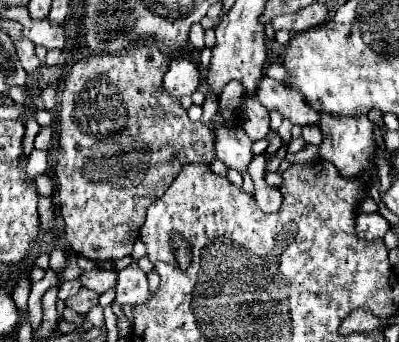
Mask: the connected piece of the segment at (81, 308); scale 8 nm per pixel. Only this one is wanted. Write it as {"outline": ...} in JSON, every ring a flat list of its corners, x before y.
{"outline":[[80,288,78,294,74,294,72,298,66,300,66,306,68,306,70,310,78,312,78,314,84,314,84,312,88,312,92,306,98,304,98,298,100,298,98,292,88,290,88,288]]}

